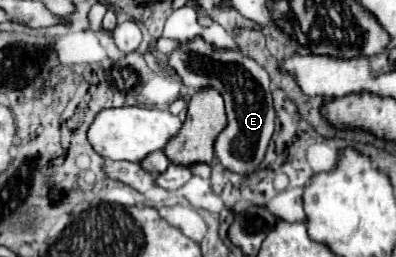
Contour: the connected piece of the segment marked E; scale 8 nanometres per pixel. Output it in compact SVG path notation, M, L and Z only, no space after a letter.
M202 38L188 40L184 48L170 54L170 66L180 74L182 82L188 88L204 88L212 84L220 90L228 114L228 126L224 128L224 132L220 132L214 148L220 164L236 174L248 174L256 170L264 158L276 122L268 72L258 62L246 58L240 52L234 52L230 48L214 50Z

